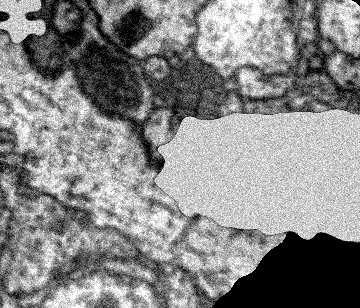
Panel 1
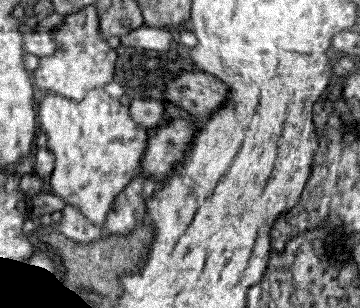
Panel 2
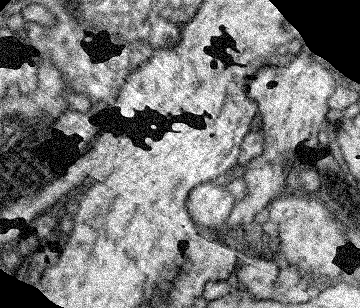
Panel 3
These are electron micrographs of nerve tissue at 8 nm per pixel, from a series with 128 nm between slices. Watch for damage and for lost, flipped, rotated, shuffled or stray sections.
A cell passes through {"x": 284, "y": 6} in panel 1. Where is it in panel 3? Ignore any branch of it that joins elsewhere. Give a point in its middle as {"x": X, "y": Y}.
{"x": 311, "y": 241}

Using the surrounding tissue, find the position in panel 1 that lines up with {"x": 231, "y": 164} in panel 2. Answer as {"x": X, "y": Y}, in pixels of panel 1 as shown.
{"x": 101, "y": 132}

